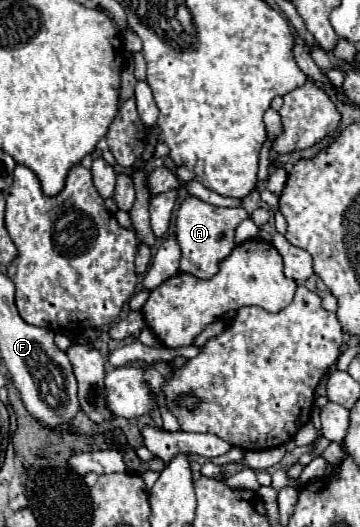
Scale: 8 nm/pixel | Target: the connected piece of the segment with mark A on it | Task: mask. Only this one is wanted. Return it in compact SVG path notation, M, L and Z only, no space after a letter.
M189 196L177 212L177 242L181 246L181 272L191 274L199 280L209 280L219 272L221 262L231 254L227 252L227 240L233 240L233 234L241 220L249 218L243 208L219 208L211 206L195 196Z

